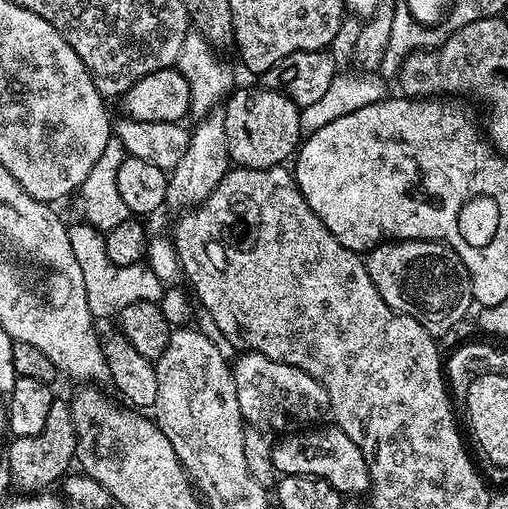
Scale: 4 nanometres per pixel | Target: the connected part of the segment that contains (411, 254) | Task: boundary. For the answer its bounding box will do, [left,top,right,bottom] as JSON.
[364,240,471,332]

